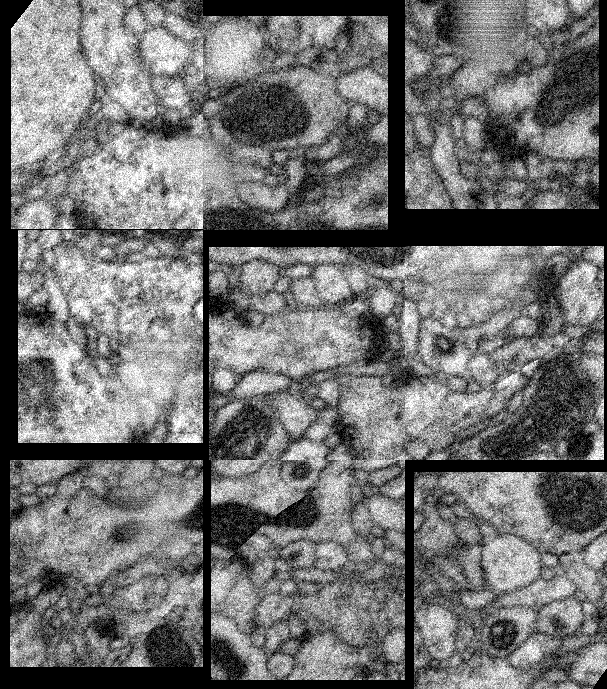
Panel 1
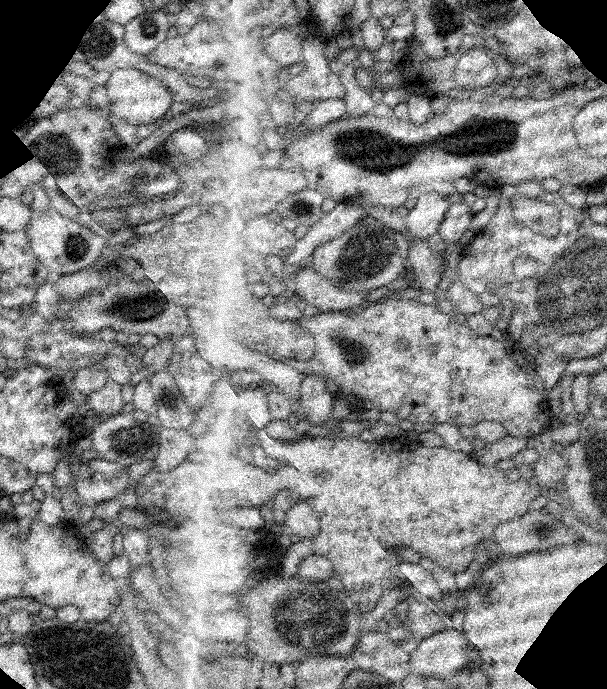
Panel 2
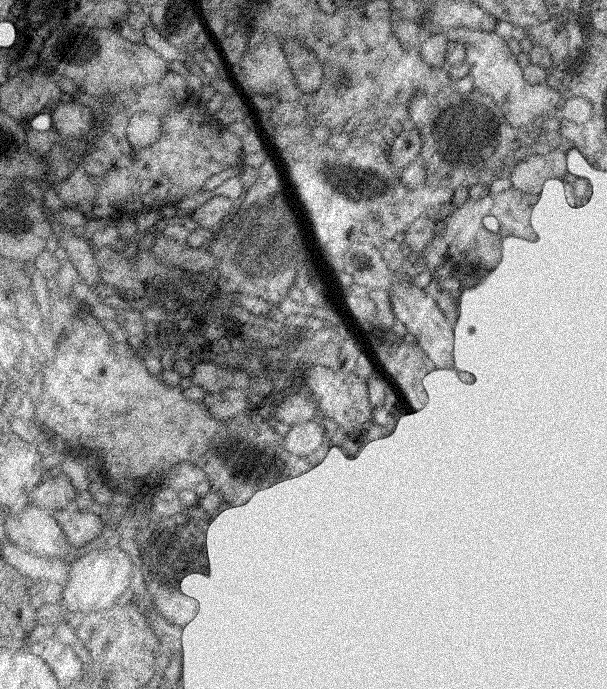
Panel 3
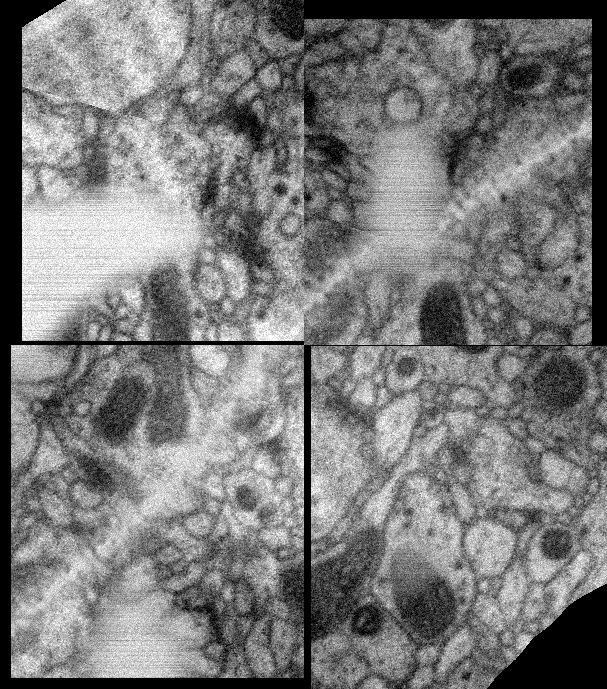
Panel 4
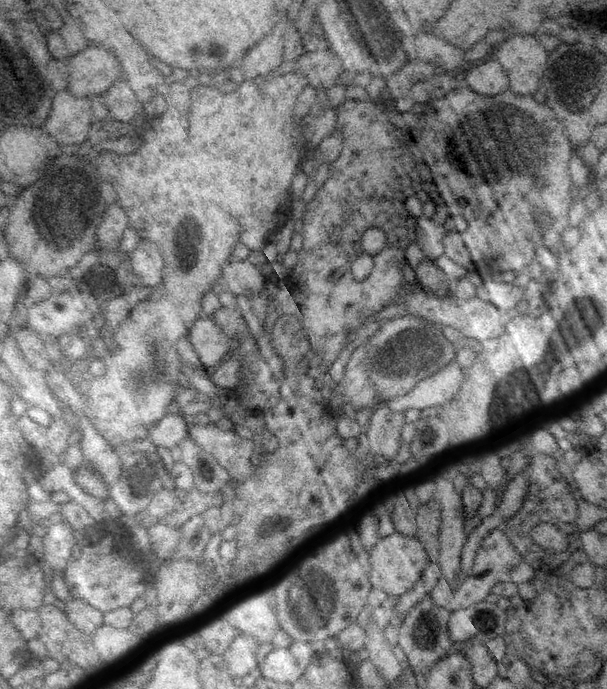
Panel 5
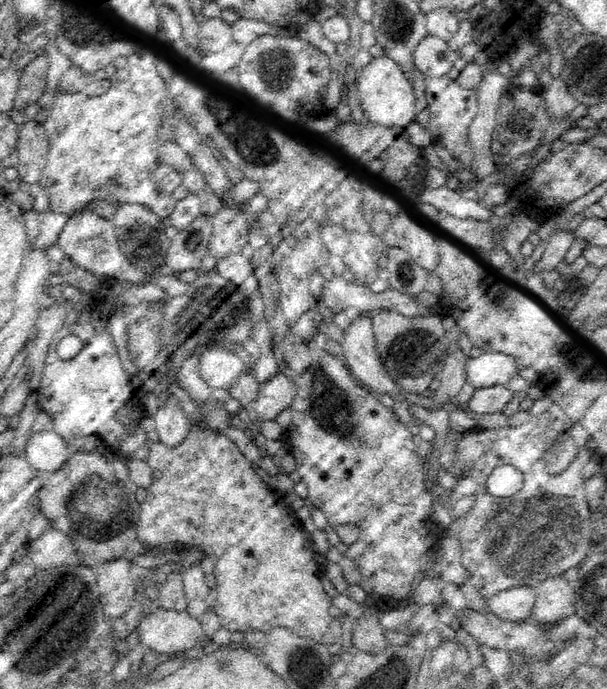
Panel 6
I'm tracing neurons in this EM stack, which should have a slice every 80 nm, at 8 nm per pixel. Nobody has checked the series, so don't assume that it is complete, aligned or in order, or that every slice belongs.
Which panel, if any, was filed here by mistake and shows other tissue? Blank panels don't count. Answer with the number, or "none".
none

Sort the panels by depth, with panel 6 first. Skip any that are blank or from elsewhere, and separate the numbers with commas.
6, 2, 5, 1, 4, 3

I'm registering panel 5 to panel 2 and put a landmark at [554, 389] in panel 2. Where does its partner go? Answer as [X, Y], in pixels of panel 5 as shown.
[401, 108]

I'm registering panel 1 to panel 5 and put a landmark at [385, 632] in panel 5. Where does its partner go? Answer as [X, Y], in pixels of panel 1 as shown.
[573, 584]

